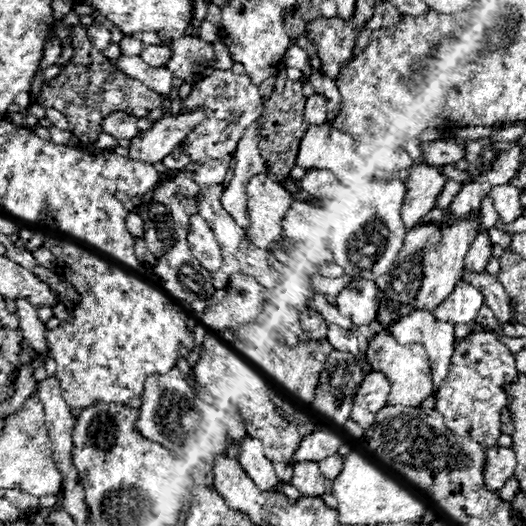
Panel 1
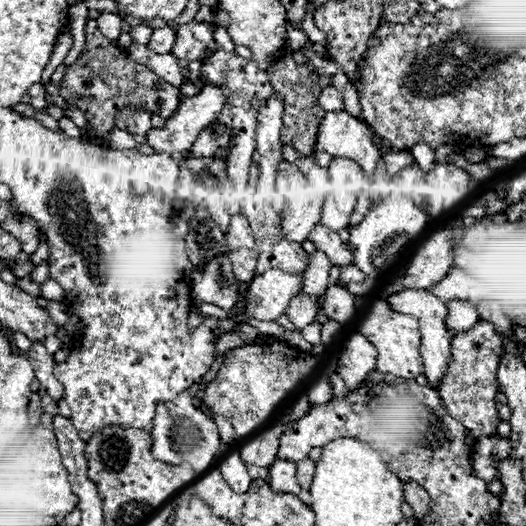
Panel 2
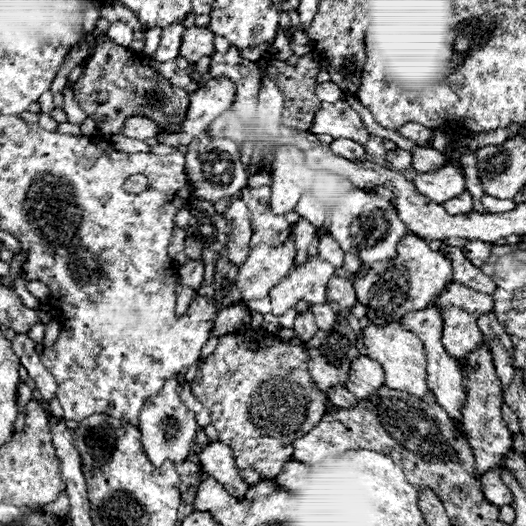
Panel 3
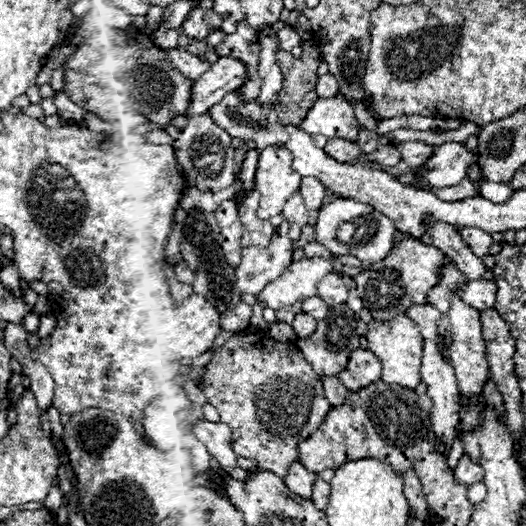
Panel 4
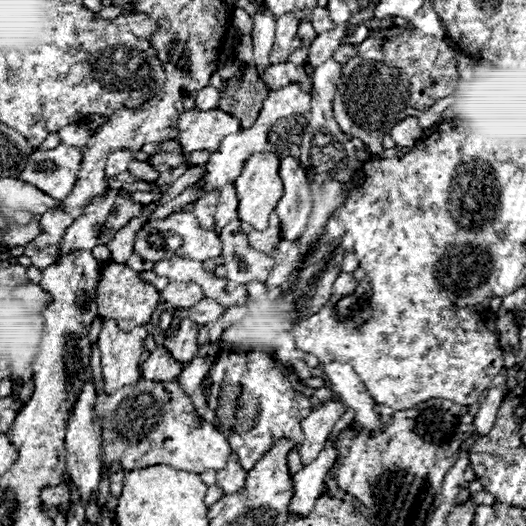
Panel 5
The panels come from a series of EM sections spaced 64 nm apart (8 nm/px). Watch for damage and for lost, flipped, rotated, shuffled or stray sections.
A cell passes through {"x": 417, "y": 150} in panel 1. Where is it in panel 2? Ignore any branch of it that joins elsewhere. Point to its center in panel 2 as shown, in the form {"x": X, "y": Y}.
{"x": 424, "y": 155}

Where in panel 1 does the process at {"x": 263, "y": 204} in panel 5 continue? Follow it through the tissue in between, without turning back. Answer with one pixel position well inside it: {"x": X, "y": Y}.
{"x": 267, "y": 200}

